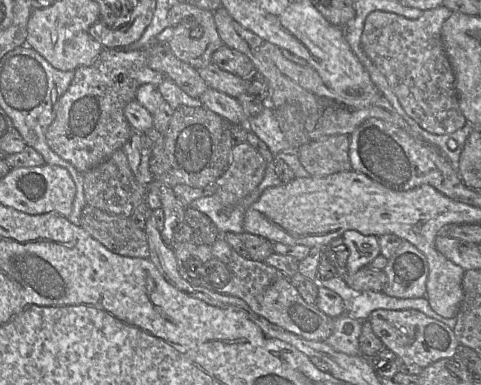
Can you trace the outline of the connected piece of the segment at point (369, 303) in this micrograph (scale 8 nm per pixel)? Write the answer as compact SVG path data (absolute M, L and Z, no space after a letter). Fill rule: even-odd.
M341 274L328 280L318 280L318 284L319 286L329 288L341 296L344 302L346 315L362 322L369 320L370 314L377 309L415 309L447 325L452 330L456 326L456 318L445 318L437 314L430 307L426 296L420 298L396 298L382 291L357 291L347 285Z

